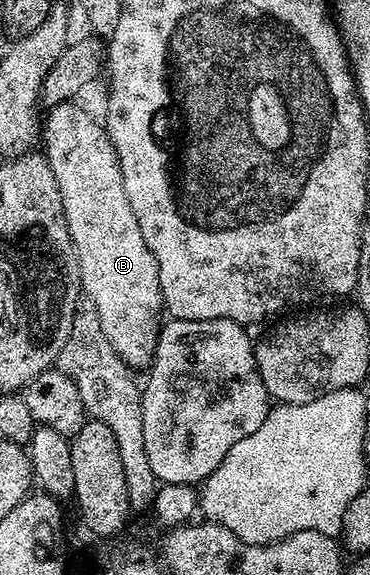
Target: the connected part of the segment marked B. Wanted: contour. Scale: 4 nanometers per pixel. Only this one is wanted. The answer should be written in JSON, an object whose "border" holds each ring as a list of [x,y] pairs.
{"border":[[[75,101],[62,103],[46,112],[41,127],[41,147],[53,169],[53,177],[57,177],[57,189],[61,189],[61,205],[79,262],[82,294],[86,302],[97,309],[101,329],[105,329],[109,345],[113,345],[123,362],[132,369],[147,369],[155,358],[155,346],[159,340],[159,314],[162,316],[165,311],[157,261],[153,253],[149,253],[149,245],[145,245],[145,237],[141,237],[141,225],[137,225],[137,217],[133,217],[133,208],[129,206],[129,197],[125,197],[121,165],[106,126],[100,120],[98,123],[85,108],[77,104]]]}

